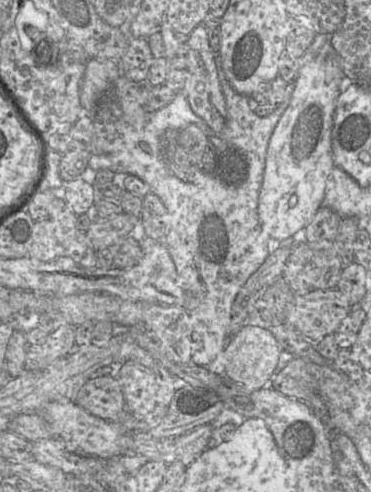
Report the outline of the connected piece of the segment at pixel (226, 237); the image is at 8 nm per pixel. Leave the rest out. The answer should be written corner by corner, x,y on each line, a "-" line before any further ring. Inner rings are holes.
219,53
215,55
215,63
227,110
227,122
219,134
215,134
209,125
193,112
186,94
178,92
168,105
150,115
143,129
129,140
124,149
112,154
91,154
88,163
89,168
95,171
111,170
118,178
128,174
139,177
147,184
149,191
156,194
164,203
168,213
168,231
164,244
172,257
181,286
188,294
186,310
192,323
192,362
204,367
223,352
229,339
233,302
241,287
263,264
274,245
260,222
258,197
263,181
269,139
290,104
295,86
294,82
289,82
281,105
269,115
260,117
250,108
249,97
238,93
227,80
-
191,124
196,124
209,136
217,152
217,162
213,172
204,172
201,178
194,182
185,182
170,171
166,161
166,147
179,131

